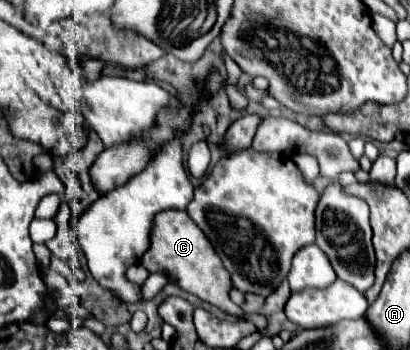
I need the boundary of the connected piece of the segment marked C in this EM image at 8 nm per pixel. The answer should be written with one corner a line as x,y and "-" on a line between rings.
161,211
155,217
155,227
151,233
151,245
141,257
141,265
149,273
167,273
171,281
175,281
183,291
219,307
227,315
239,317
241,309
231,301
229,291
233,289
233,281
229,279
229,271
225,271
219,255
213,245
205,237
205,233
193,223
187,211

